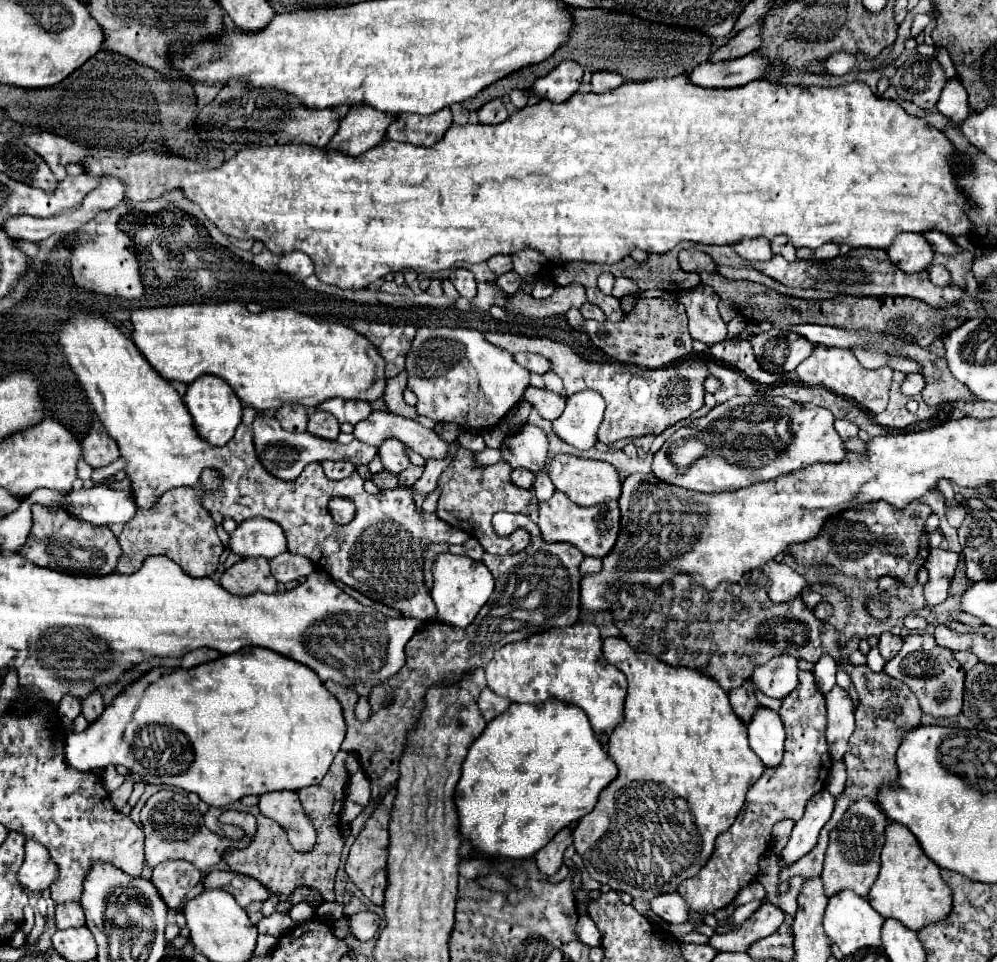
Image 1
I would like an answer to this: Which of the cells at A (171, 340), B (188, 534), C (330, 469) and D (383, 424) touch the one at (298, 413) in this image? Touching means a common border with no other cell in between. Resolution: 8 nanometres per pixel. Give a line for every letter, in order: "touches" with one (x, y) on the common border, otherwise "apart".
A: touches (291, 403)
B: apart
C: apart
D: apart

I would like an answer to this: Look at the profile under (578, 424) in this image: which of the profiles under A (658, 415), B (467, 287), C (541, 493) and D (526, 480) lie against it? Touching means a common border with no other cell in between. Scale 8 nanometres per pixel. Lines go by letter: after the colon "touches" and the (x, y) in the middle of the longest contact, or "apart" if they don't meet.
A: touches (604, 402)
B: apart
C: apart
D: apart

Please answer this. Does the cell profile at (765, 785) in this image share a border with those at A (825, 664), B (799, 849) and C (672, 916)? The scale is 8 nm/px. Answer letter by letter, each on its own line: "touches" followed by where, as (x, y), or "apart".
A: touches (816, 685)
B: touches (807, 802)
C: touches (684, 900)

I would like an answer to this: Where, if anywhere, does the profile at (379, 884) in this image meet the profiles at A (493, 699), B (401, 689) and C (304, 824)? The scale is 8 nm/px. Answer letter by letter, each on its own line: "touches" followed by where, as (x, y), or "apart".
A: apart
B: touches (385, 794)
C: apart

